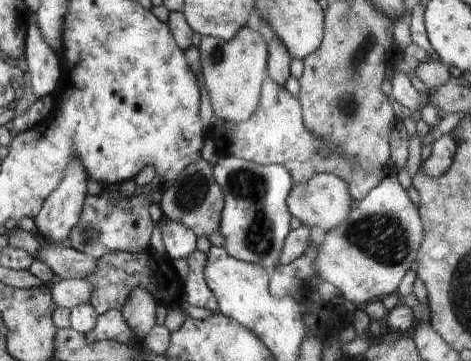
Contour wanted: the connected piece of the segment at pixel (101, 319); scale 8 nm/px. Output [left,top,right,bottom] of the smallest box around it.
[85,310,135,344]

